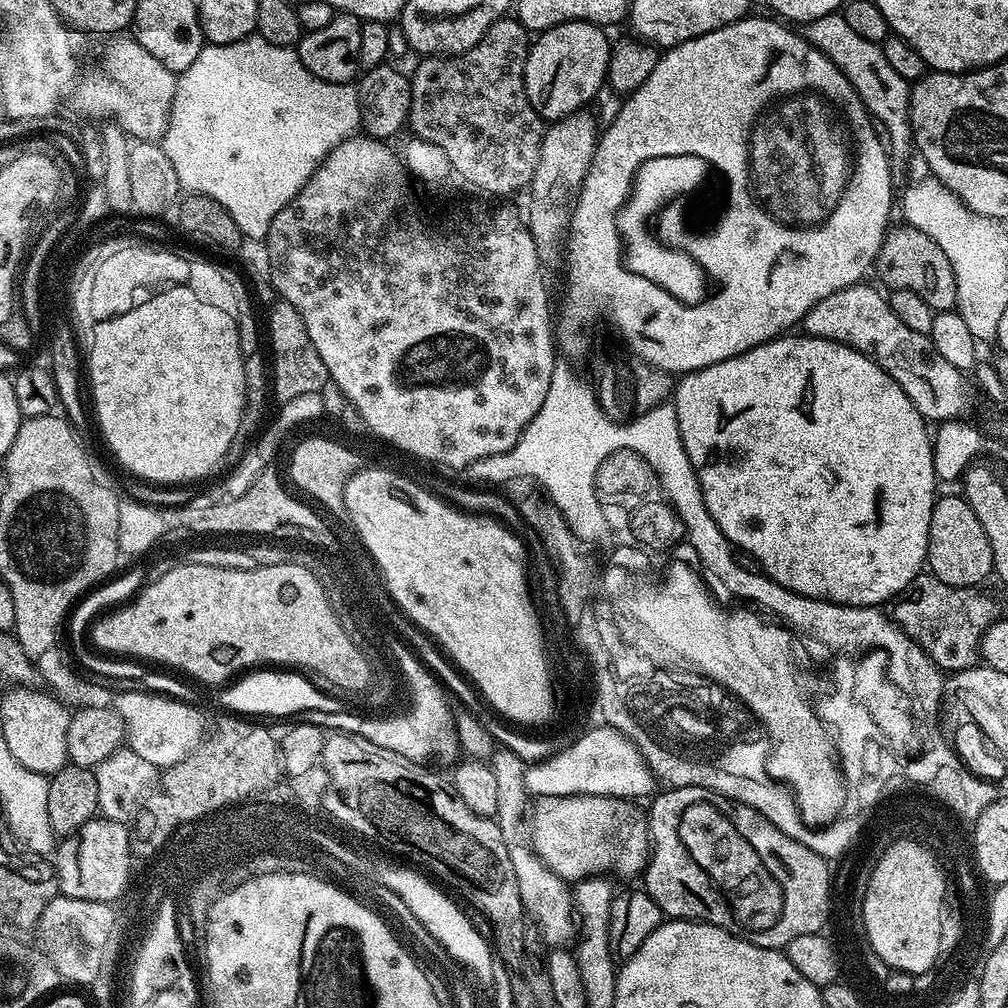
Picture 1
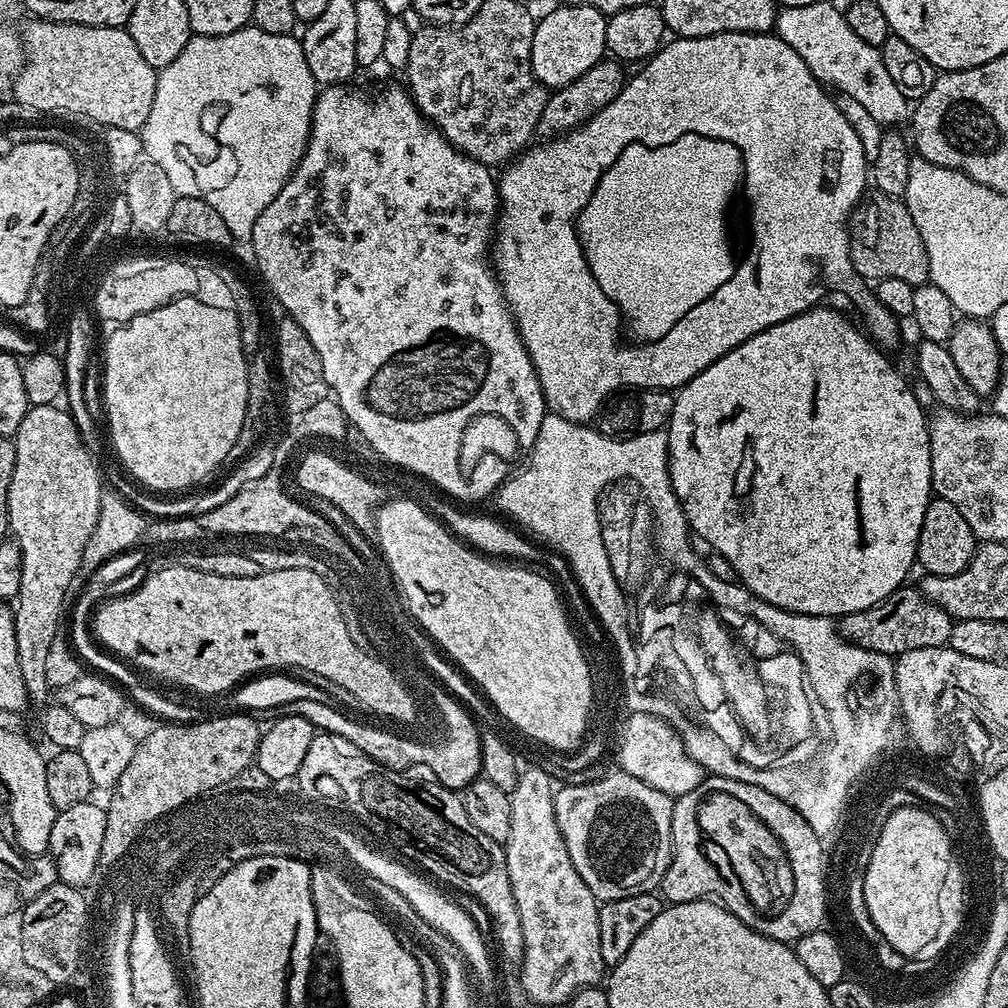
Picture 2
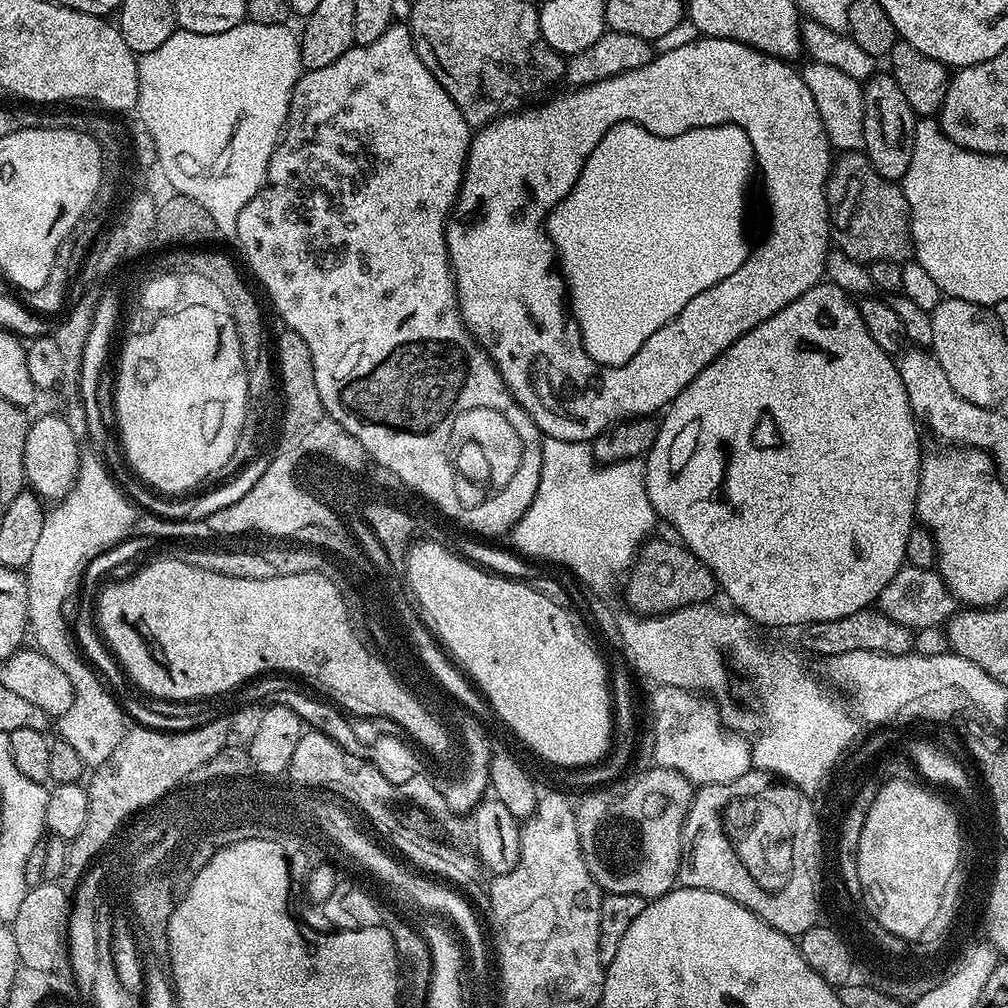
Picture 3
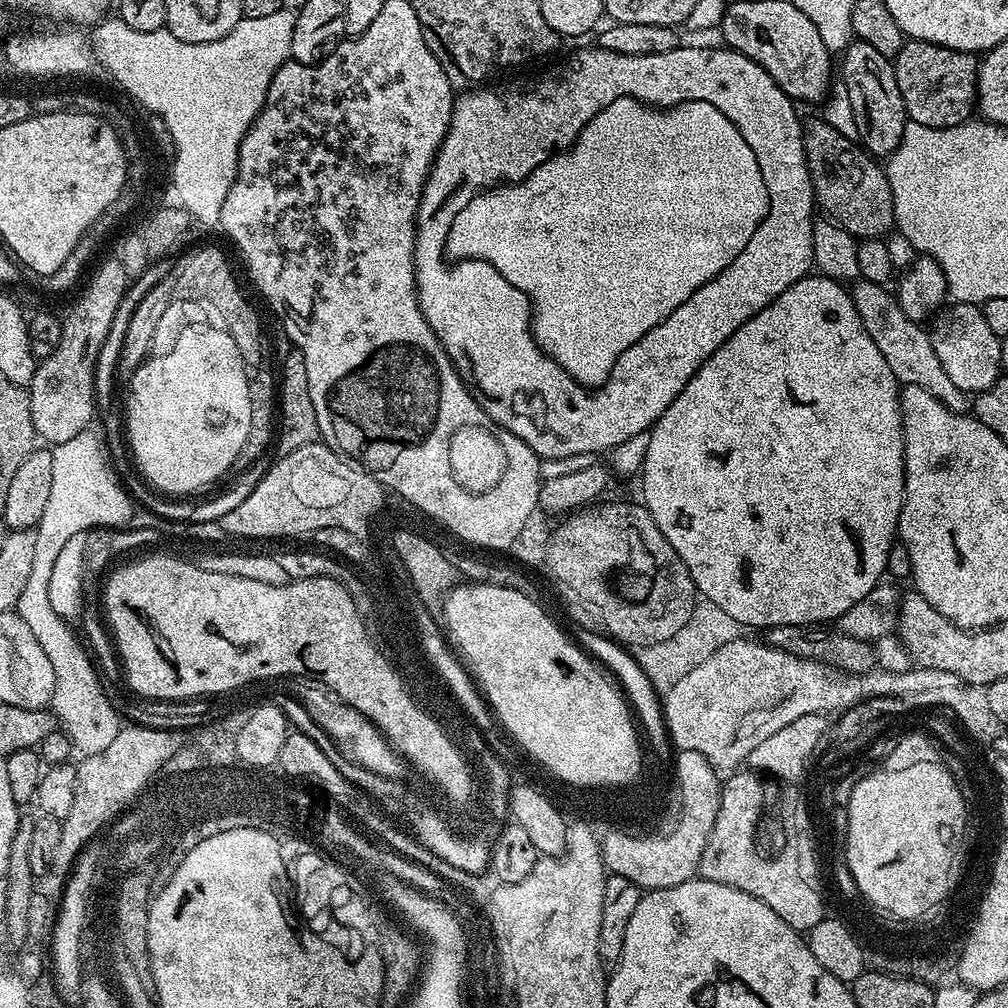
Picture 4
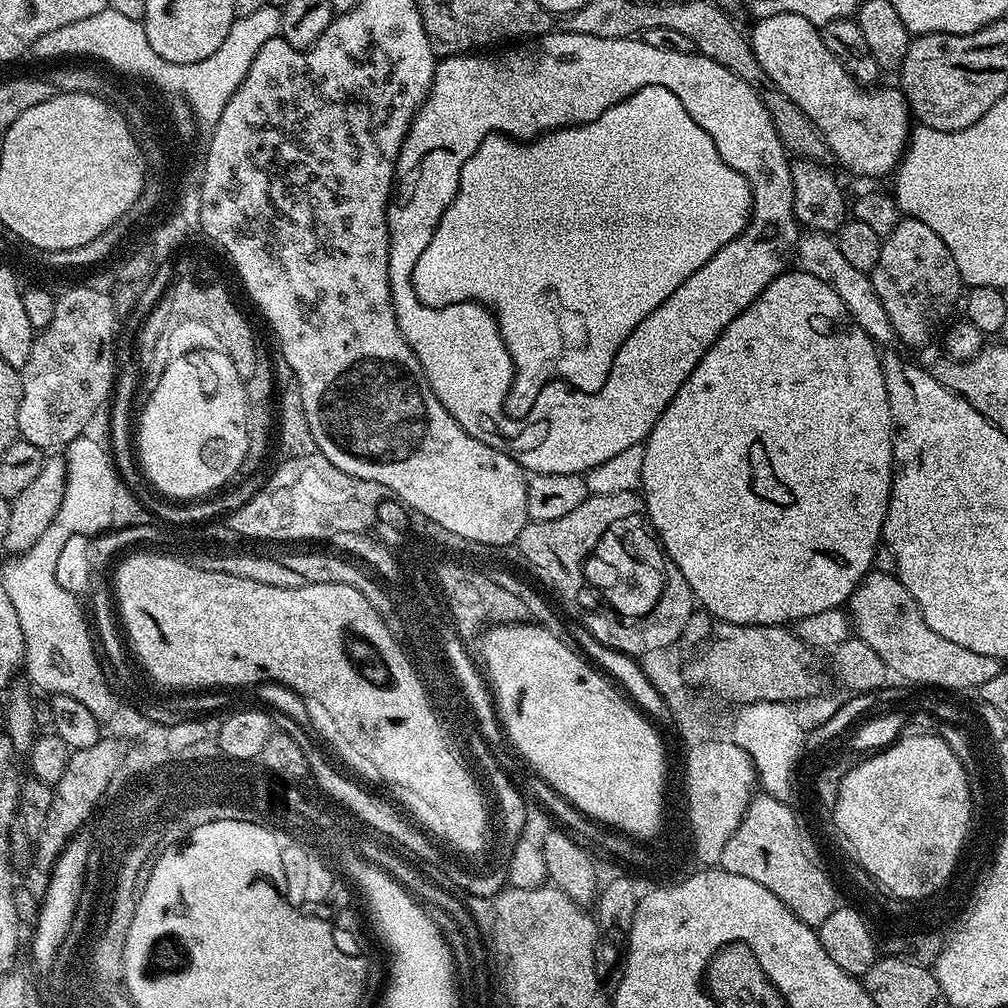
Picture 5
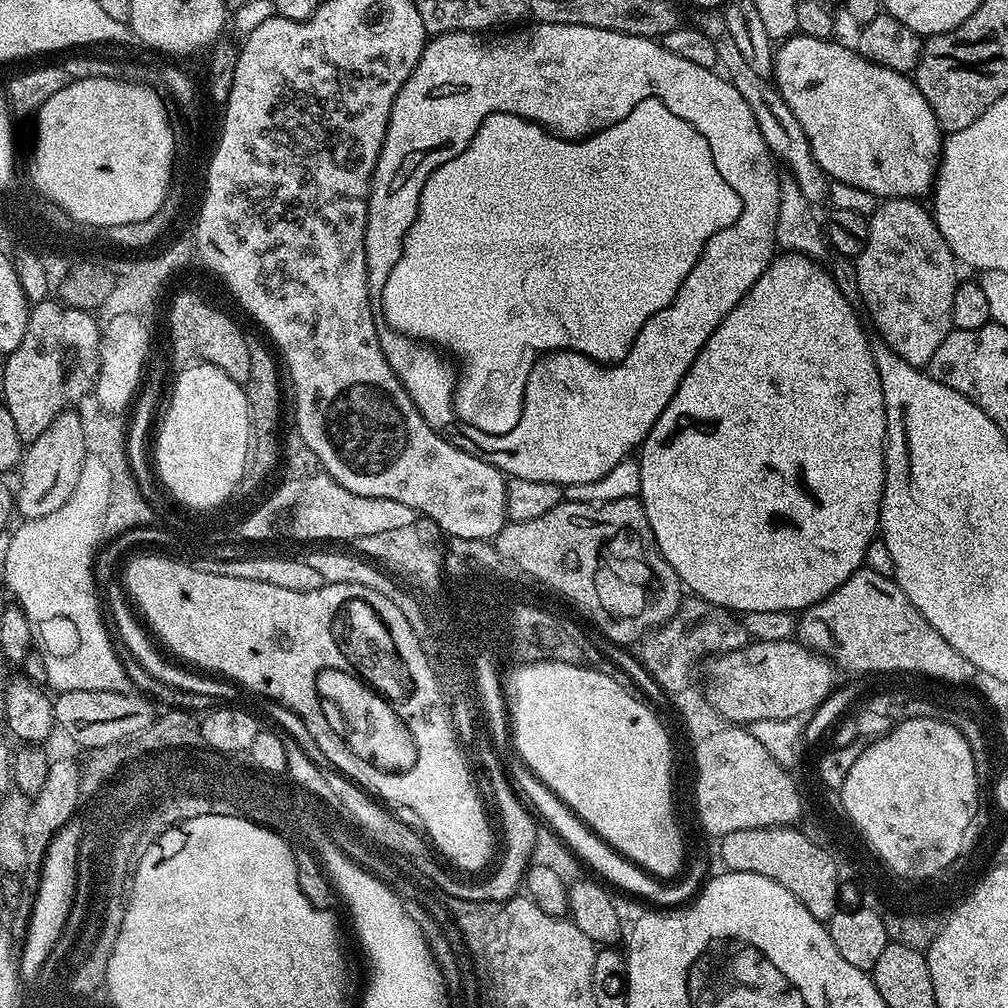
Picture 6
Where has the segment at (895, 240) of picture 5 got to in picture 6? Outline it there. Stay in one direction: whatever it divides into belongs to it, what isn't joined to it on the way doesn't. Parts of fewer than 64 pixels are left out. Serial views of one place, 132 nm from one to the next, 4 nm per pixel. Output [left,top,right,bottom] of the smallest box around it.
[855,198,958,369]

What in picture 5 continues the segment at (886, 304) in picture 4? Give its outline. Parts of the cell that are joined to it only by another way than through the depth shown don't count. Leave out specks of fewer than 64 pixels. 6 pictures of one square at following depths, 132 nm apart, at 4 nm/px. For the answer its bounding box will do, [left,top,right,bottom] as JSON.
[794,231,897,346]

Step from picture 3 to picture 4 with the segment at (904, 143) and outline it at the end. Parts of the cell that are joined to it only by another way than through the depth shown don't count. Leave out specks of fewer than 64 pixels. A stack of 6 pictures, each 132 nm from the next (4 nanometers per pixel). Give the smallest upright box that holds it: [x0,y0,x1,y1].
[840,40,907,158]

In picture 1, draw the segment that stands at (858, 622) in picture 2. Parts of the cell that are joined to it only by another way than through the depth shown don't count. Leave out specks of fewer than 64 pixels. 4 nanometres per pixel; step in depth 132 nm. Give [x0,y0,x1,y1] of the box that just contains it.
[890,570,997,674]

